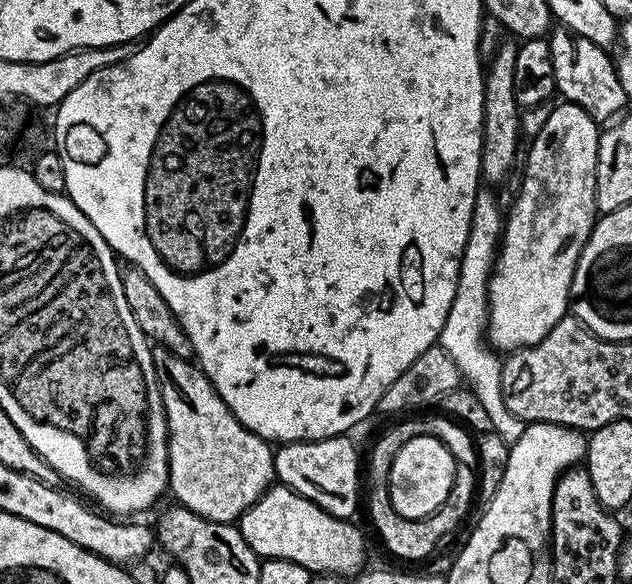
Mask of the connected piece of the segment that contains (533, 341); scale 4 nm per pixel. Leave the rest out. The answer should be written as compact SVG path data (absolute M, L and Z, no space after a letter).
M566 101L560 102L549 113L549 121L545 121L545 129L537 133L530 140L528 146L528 161L524 167L524 184L521 185L520 195L516 199L510 211L506 212L505 222L503 225L503 238L499 244L499 249L495 257L495 266L491 273L491 280L487 286L487 341L490 346L494 347L496 352L510 353L518 351L521 347L532 347L537 345L561 321L563 316L568 314L569 304L571 301L571 282L573 273L577 269L577 261L581 257L583 247L587 239L591 236L592 224L587 223L587 203L589 207L589 147L587 151L587 123L589 116L585 109L581 109L575 103Z

